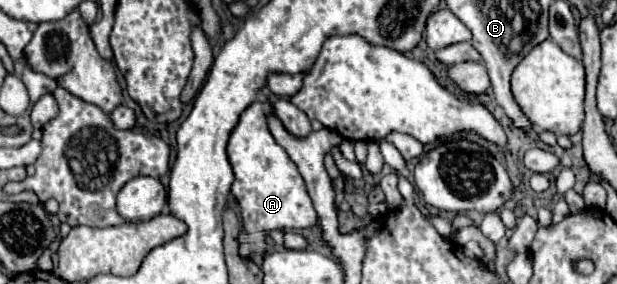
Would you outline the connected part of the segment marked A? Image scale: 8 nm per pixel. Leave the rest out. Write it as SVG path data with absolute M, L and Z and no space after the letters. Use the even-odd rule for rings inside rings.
M260 101L252 103L242 113L240 123L232 131L228 141L228 159L236 177L232 183L232 195L236 197L246 223L244 233L240 235L242 257L264 255L266 237L274 229L304 229L316 223L318 217L304 181L288 153L274 141L266 115L260 113Z

